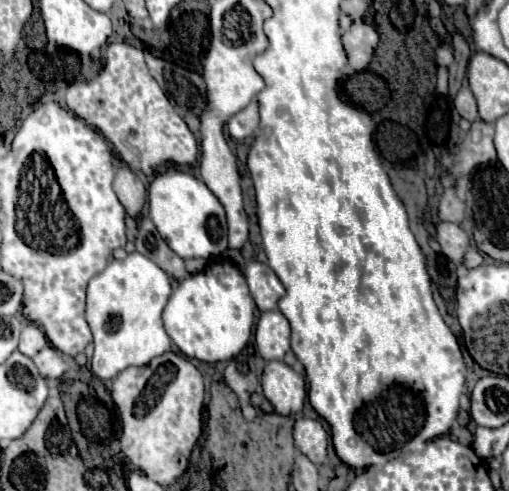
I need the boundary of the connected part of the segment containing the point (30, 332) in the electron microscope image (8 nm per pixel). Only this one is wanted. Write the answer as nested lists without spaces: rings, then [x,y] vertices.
[[[27,322],[25,328],[21,330],[21,342],[19,342],[19,352],[25,354],[25,356],[35,356],[39,350],[43,350],[45,346],[49,346],[49,340],[45,338],[43,330],[33,324],[33,322]]]

